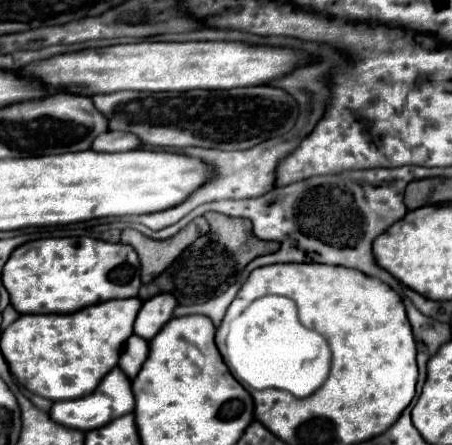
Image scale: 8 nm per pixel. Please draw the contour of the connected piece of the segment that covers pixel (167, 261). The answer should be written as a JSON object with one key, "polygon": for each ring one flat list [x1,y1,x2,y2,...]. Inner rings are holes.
{"polygon":[[197,217,171,239,157,241,157,239,145,237,135,229,125,229,121,233,121,243,127,243,137,251,141,259,141,281,149,283,159,273,163,273,175,261,175,257,185,247,189,247,189,243,193,243,197,237,201,237,207,231,209,231,209,223,205,221,205,217]]}

